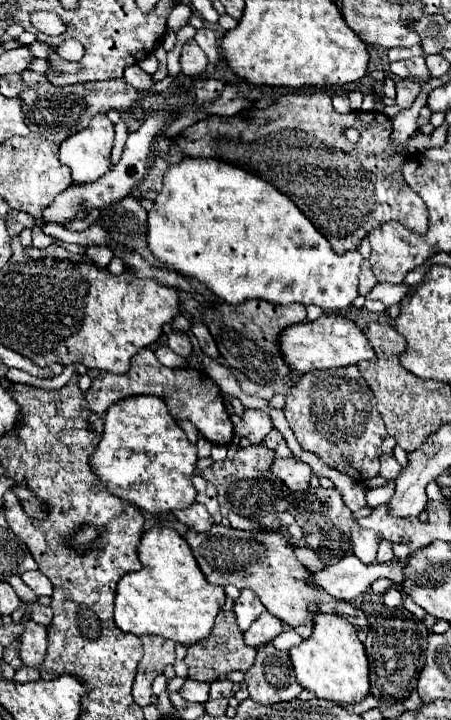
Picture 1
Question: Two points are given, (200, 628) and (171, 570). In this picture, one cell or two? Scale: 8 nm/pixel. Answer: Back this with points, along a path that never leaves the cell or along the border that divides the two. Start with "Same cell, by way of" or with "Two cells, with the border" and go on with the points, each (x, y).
Same cell, by way of (185, 597)

